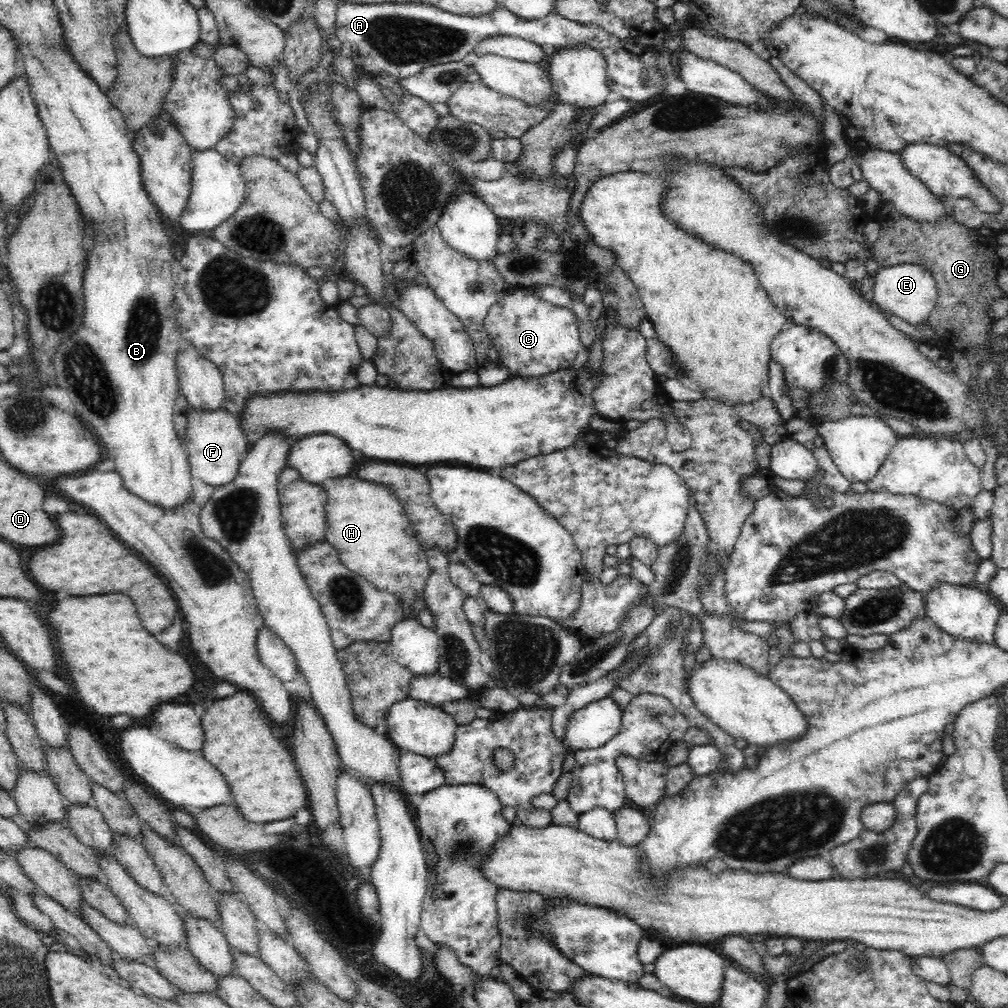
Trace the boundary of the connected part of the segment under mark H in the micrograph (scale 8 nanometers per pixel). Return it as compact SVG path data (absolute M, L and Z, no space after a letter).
M354 476L328 480L322 485L327 493L325 540L337 550L341 563L378 590L396 594L396 598L402 603L405 618L418 618L419 612L427 606L422 592L431 568L426 551L410 529L411 524L402 503L388 487Z

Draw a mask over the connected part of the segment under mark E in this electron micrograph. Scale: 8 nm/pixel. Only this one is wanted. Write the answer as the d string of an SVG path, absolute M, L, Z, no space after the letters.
M901 263L890 267L880 267L873 284L874 301L881 308L900 316L910 324L917 326L926 321L937 301L936 281L931 271L911 263Z

